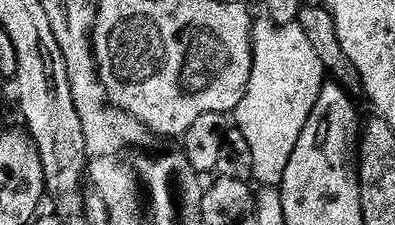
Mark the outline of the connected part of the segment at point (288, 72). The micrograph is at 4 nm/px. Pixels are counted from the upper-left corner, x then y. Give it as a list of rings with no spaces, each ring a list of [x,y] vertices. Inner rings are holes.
[[[268,16],[258,17],[254,21],[253,71],[247,84],[247,92],[235,111],[235,129],[243,132],[247,145],[251,147],[251,157],[255,163],[252,181],[258,187],[280,187],[283,172],[287,172],[287,164],[291,160],[291,152],[295,152],[295,144],[299,144],[303,128],[307,128],[307,120],[315,108],[315,100],[319,100],[319,92],[325,87],[326,81],[323,64],[315,53],[315,48],[311,48],[311,40],[307,40],[307,32],[303,32],[301,26],[276,26]]]

